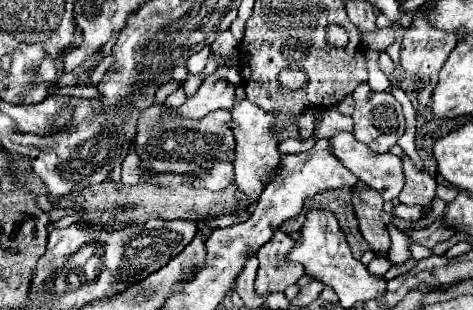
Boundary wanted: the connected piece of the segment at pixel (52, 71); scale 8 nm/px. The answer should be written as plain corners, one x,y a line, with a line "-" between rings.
53,59
43,61
43,65
37,69
37,77
41,77
43,81
53,81
55,77
59,77
57,67
55,67
55,61

